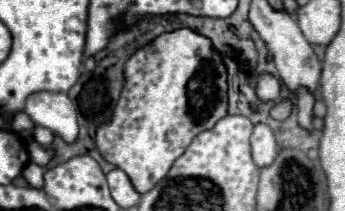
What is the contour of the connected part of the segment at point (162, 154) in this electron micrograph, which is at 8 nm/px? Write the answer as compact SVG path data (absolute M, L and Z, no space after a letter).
M182 28L170 34L162 34L150 46L138 50L126 62L124 78L126 84L114 108L112 120L102 124L96 132L96 148L106 162L128 174L138 194L146 194L168 174L174 160L184 154L194 136L212 128L220 118L226 116L226 68L222 64L222 56L212 50L208 38Z

